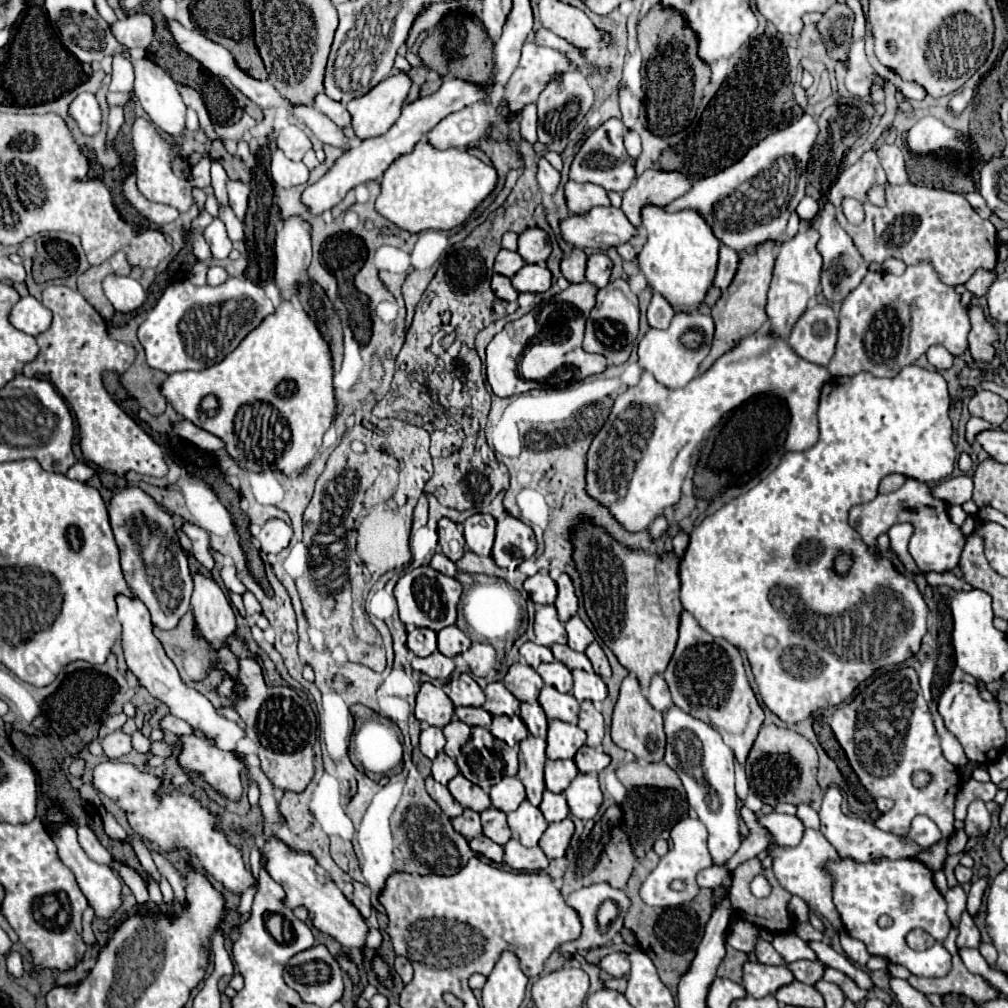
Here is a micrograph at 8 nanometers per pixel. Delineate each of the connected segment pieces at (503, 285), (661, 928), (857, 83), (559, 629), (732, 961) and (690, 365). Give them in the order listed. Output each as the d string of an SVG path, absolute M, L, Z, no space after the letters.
M499 273L493 275L493 279L491 279L491 289L493 289L493 293L495 293L499 299L505 299L505 301L515 301L517 295L519 295L519 293L513 289L511 279L505 277L505 275L499 275Z
M649 851L635 865L635 869L633 869L633 873L631 873L629 881L627 881L627 887L625 887L625 893L627 893L629 901L631 901L629 913L625 917L625 927L629 927L635 933L635 939L639 943L639 947L653 959L661 981L669 987L673 997L677 997L679 975L683 975L683 971L687 971L691 959L695 957L697 943L703 937L703 927L705 927L705 923L707 923L707 919L709 919L709 915L713 911L713 899L711 899L713 893L711 893L711 889L701 889L695 899L683 903L681 907L673 907L673 909L667 909L667 911L647 907L639 897L639 887L645 881L645 877L657 867L657 863L659 863L659 857L653 851Z
M865 17L863 21L855 21L853 25L853 47L849 51L849 71L845 77L845 87L853 97L861 97L865 99L869 95L869 87L871 87L871 79L877 81L875 71L871 69L871 65L867 63L865 57L865 43L863 43L863 33L865 33Z
M537 605L535 613L535 641L539 645L553 645L553 643L567 643L567 633L563 621L557 615L555 605Z
M727 947L727 959L721 963L719 967L719 975L735 981L735 983L741 983L743 981L743 965L747 961L747 955L741 953L741 951L735 951L733 947Z
M699 311L677 313L665 331L649 329L649 333L639 341L637 363L643 371L649 371L663 387L679 389L685 387L699 373L699 365L707 357L711 349L711 341L713 341L711 315L703 315Z

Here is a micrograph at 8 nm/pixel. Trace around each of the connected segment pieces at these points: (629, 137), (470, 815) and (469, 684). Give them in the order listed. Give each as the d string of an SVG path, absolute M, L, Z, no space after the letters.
M627 129L627 133L625 133L625 147L627 147L627 153L631 157L639 157L641 141L639 141L639 135L633 129Z
M465 809L465 813L461 817L455 817L451 823L453 823L455 831L459 831L467 841L471 841L483 833L479 813L471 811L471 809Z
M459 673L459 675L451 677L443 685L443 691L449 695L449 699L453 701L455 707L482 707L483 703L485 703L483 689L467 673Z

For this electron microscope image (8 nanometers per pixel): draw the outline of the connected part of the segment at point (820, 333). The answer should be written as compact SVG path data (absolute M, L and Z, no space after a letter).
M827 305L807 309L789 335L789 347L805 361L827 367L835 355L837 323L835 313Z

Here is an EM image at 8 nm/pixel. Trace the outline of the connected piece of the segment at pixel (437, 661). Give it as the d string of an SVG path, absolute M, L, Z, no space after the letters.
M435 651L431 653L429 657L413 657L411 659L411 665L415 671L421 671L433 679L441 679L441 681L447 681L451 671L455 669L455 663L451 657L445 657L443 653Z

